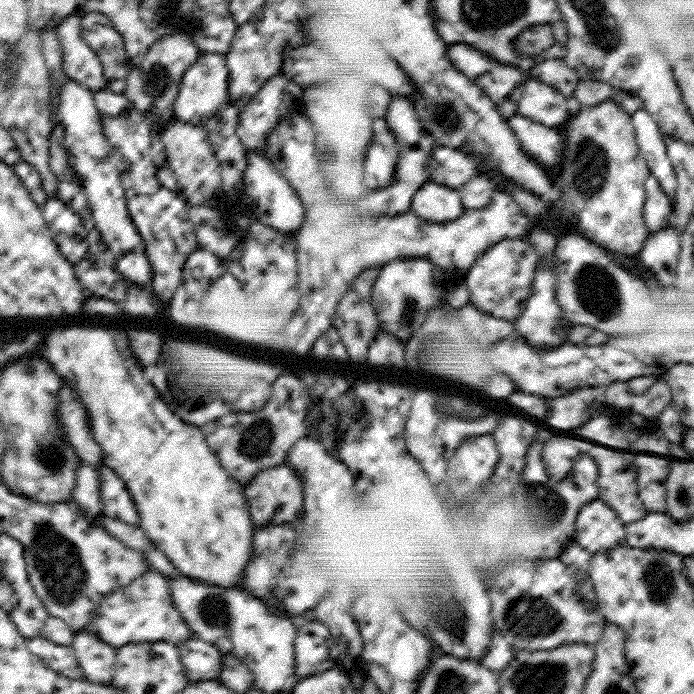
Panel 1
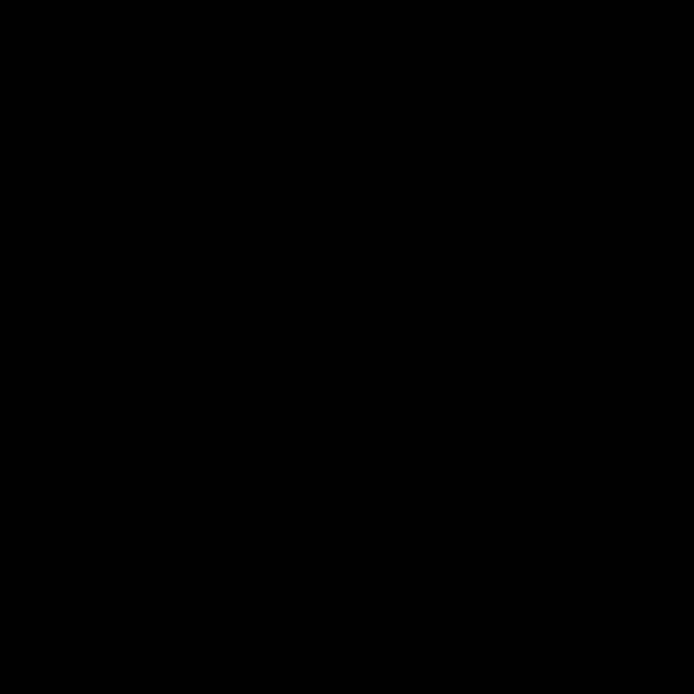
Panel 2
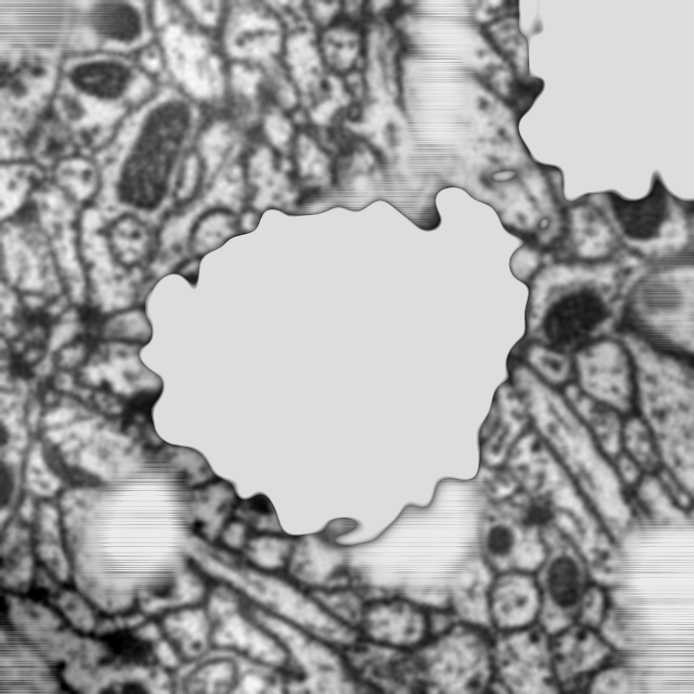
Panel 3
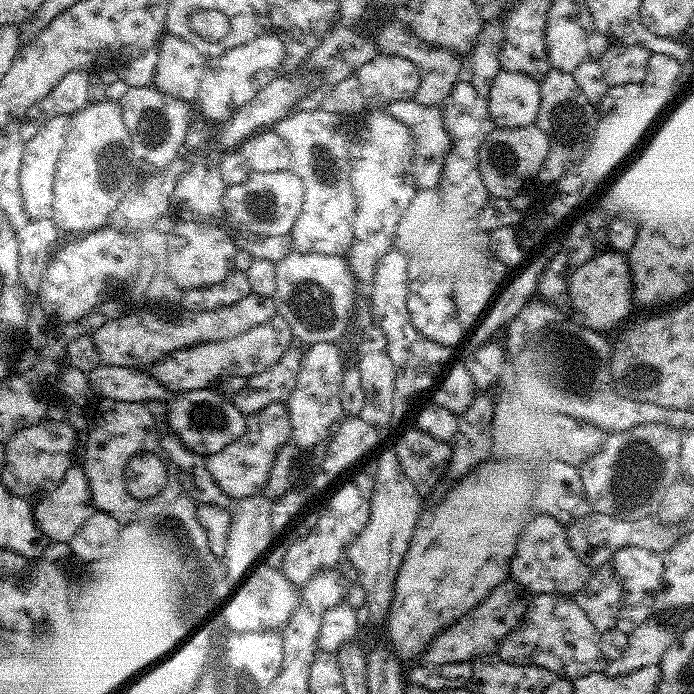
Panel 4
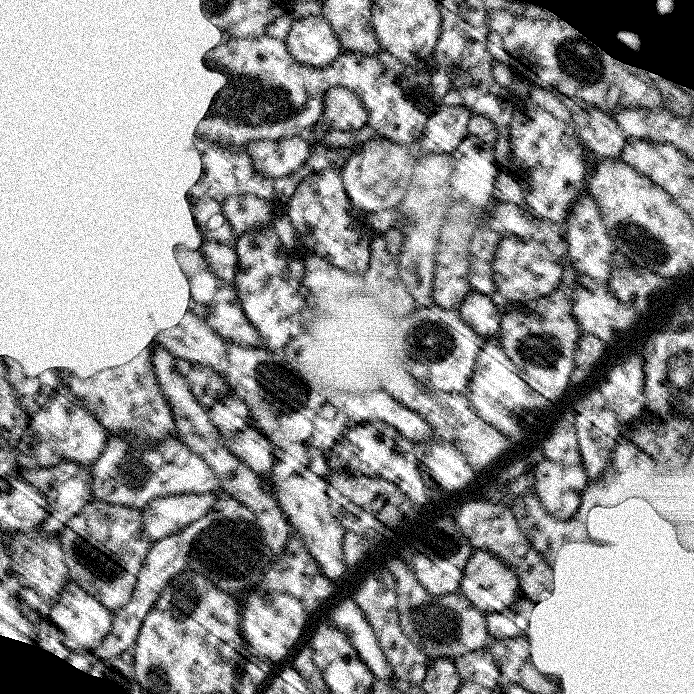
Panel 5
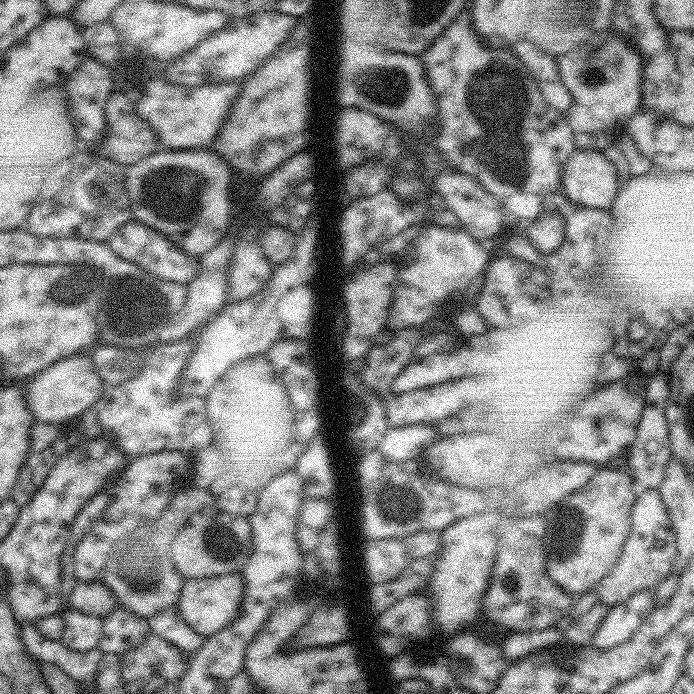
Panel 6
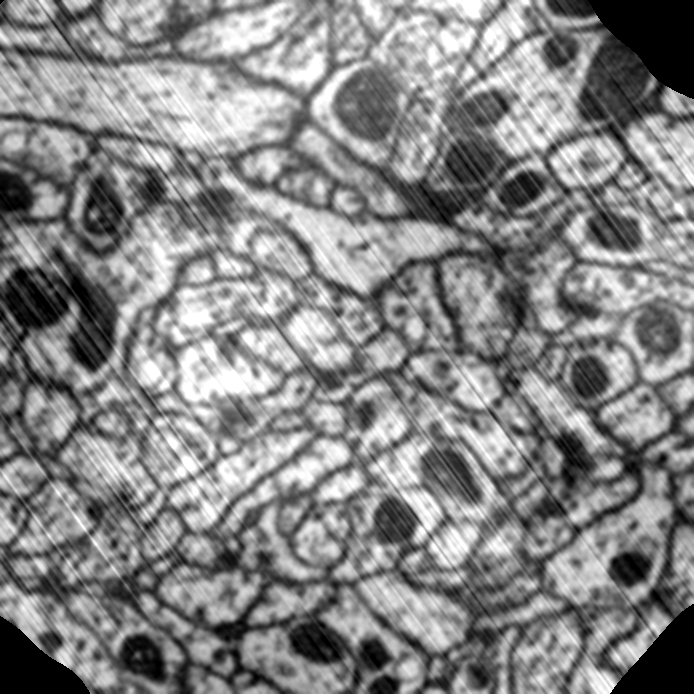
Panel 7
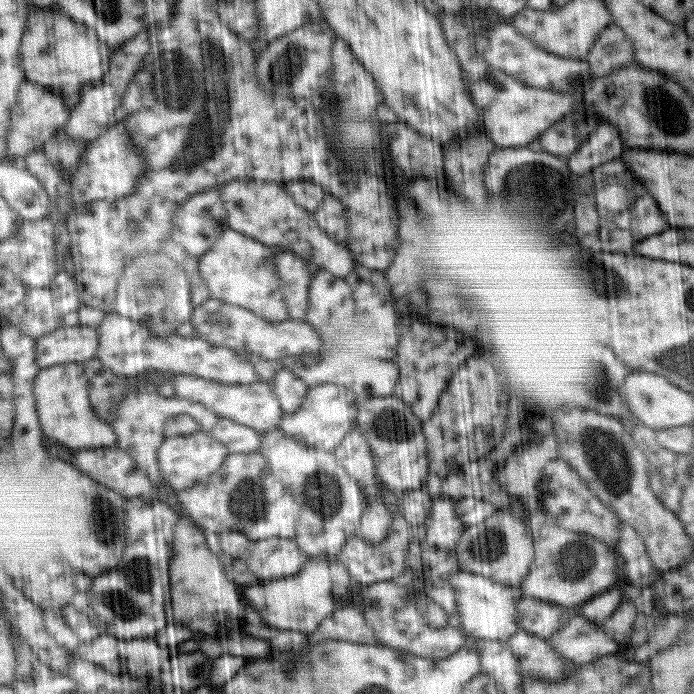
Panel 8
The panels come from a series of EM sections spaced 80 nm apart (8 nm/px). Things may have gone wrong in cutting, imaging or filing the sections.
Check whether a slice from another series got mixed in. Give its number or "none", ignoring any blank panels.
none

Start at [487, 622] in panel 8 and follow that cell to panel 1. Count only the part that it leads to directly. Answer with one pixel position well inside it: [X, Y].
[202, 90]

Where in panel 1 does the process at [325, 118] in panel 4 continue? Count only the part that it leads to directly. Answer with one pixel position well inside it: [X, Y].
[380, 161]

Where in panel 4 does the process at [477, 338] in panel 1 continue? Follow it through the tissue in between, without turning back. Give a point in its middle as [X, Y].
[204, 298]

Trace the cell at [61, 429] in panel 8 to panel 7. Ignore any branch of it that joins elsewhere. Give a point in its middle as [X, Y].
[218, 598]

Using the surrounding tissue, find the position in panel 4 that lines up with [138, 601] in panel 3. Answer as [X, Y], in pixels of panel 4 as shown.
[130, 106]

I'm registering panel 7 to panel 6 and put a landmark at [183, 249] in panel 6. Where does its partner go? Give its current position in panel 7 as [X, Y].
[401, 148]

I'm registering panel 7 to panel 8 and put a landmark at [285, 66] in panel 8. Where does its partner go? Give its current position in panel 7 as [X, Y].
[99, 201]

